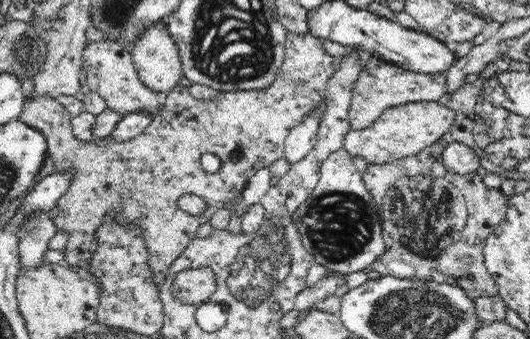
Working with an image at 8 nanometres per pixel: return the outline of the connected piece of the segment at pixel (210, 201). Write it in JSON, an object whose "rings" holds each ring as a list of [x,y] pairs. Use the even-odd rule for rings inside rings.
{"rings":[[[289,31],[286,33],[285,39],[285,57],[284,62],[281,64],[281,67],[278,69],[277,75],[275,75],[275,79],[271,81],[271,85],[269,87],[265,87],[263,90],[232,90],[232,91],[224,91],[219,93],[213,101],[199,101],[190,95],[188,91],[188,87],[181,86],[180,84],[171,91],[169,95],[167,95],[167,102],[165,106],[162,107],[160,113],[157,113],[154,117],[154,120],[149,124],[149,127],[139,135],[135,135],[135,137],[129,137],[129,139],[113,139],[112,137],[94,137],[91,141],[79,141],[75,134],[73,133],[72,128],[72,115],[65,110],[65,107],[61,106],[55,99],[51,97],[41,97],[41,99],[33,99],[33,101],[29,101],[29,103],[24,103],[25,107],[20,115],[20,120],[23,123],[26,123],[27,126],[39,130],[41,134],[45,136],[45,141],[47,142],[47,153],[51,157],[53,161],[53,172],[59,172],[61,174],[65,174],[65,176],[69,176],[69,187],[67,187],[67,191],[61,195],[61,197],[57,200],[55,207],[52,207],[52,210],[48,213],[49,218],[53,220],[53,224],[55,224],[55,228],[59,231],[63,231],[68,235],[68,241],[65,249],[63,249],[63,256],[65,256],[64,264],[73,267],[73,269],[88,269],[88,265],[91,261],[91,256],[93,252],[97,250],[99,247],[98,240],[96,239],[97,229],[103,225],[103,223],[107,223],[106,217],[109,216],[109,219],[112,217],[112,221],[121,225],[121,227],[127,225],[136,225],[140,229],[142,229],[142,236],[146,244],[147,249],[147,259],[149,262],[149,267],[151,269],[151,276],[153,276],[153,282],[157,284],[157,289],[159,289],[160,285],[165,281],[167,277],[167,272],[170,270],[171,264],[183,253],[183,250],[189,247],[189,243],[195,239],[195,235],[197,235],[197,230],[200,225],[207,222],[211,219],[211,216],[229,201],[237,197],[241,197],[242,191],[248,182],[248,179],[257,173],[261,168],[267,168],[268,165],[271,165],[274,161],[281,159],[284,157],[284,141],[287,137],[287,134],[299,123],[301,123],[301,119],[305,118],[309,111],[314,111],[321,103],[324,101],[324,93],[327,91],[326,85],[327,82],[331,79],[331,76],[341,67],[341,62],[343,57],[339,55],[331,55],[325,50],[323,46],[323,40],[314,37],[311,33],[307,33],[306,35],[293,34],[293,32]],[[204,153],[213,153],[213,155],[217,155],[219,159],[221,159],[221,165],[218,172],[208,173],[203,170],[201,166],[201,156]],[[186,193],[195,193],[195,195],[199,195],[201,197],[205,197],[205,201],[207,203],[206,209],[203,213],[198,215],[191,215],[188,212],[185,212],[177,206],[177,201],[179,201],[179,197],[185,195]]]}

